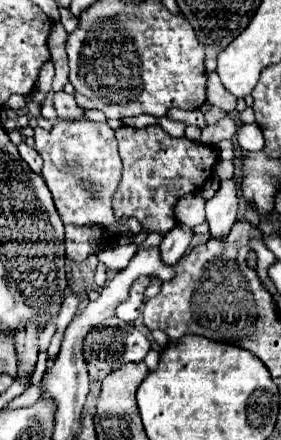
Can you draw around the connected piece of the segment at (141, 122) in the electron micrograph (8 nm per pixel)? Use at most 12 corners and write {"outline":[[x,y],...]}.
{"outline":[[148,114],[122,119],[125,125],[144,128],[158,119]]}

